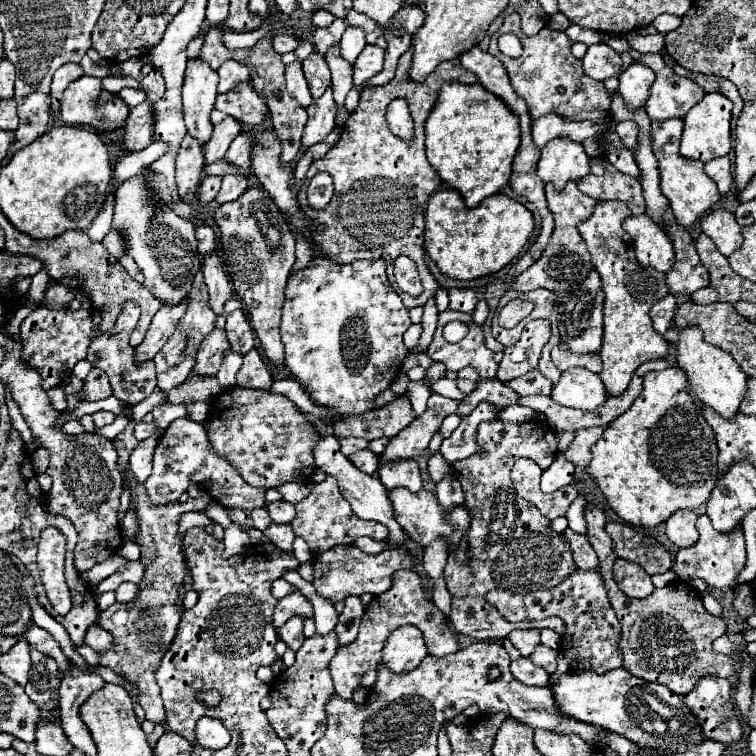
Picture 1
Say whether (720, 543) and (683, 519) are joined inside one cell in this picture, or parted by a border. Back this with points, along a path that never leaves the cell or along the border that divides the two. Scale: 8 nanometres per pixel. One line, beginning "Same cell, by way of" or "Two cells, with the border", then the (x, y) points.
Two cells, with the border (680, 549), (689, 548), (690, 546), (696, 544), (696, 542), (698, 541), (699, 532), (698, 530), (696, 530), (695, 523), (699, 516)

